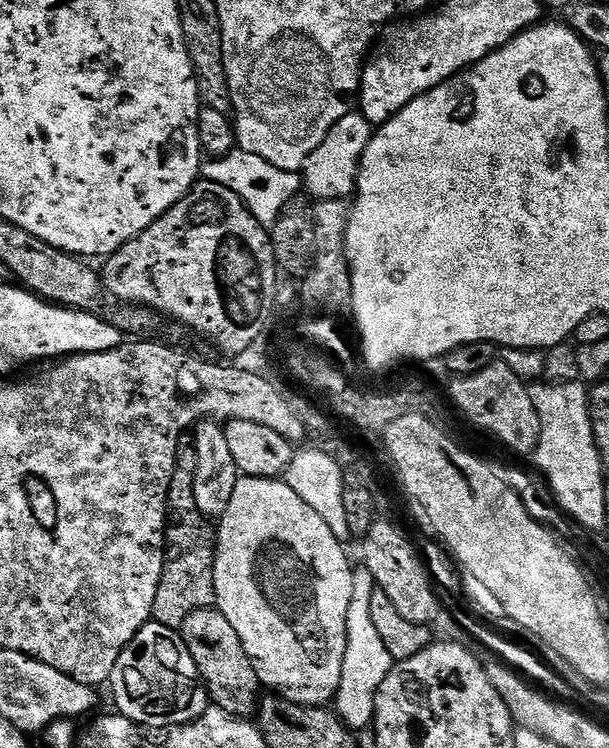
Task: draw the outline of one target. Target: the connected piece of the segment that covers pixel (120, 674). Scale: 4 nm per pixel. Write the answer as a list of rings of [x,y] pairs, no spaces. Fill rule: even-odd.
[[[155,622],[144,624],[136,637],[124,647],[110,677],[111,684],[112,696],[116,699],[115,711],[145,729],[172,730],[190,724],[200,718],[210,703],[181,633]]]

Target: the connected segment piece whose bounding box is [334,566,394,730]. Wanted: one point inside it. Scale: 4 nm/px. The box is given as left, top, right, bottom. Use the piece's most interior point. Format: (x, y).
(366, 663)

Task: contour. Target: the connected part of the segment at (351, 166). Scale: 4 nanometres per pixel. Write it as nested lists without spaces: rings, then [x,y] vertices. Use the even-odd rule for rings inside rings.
[[[356,110],[349,112],[346,118],[342,118],[342,122],[332,127],[330,134],[326,134],[322,146],[318,146],[318,150],[314,150],[314,154],[310,154],[310,158],[304,163],[303,191],[305,193],[308,191],[313,201],[348,200],[356,191],[360,159],[373,135],[373,125],[368,123],[365,116],[361,116]]]

